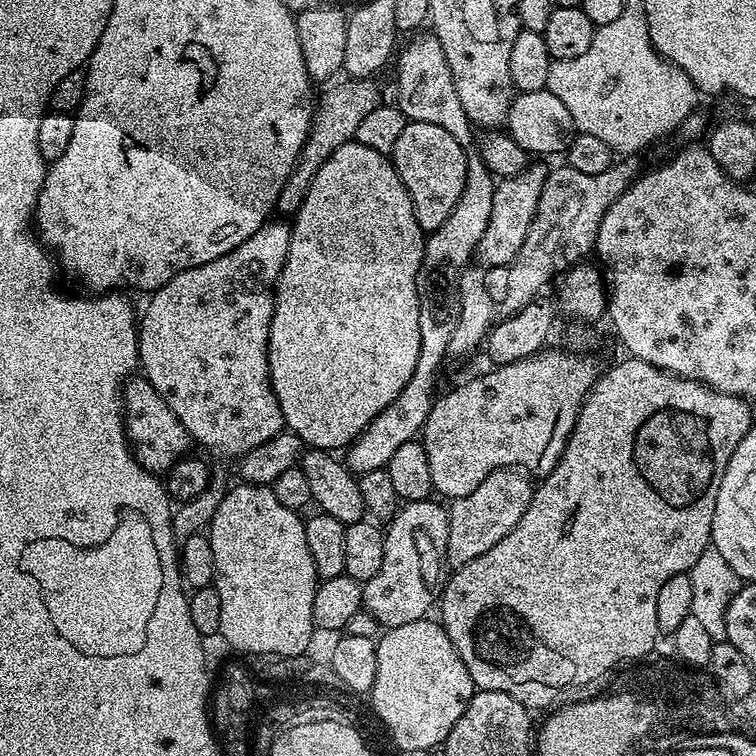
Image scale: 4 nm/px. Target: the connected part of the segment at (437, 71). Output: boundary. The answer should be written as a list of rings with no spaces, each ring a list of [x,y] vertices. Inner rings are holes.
[[[416,34],[411,37],[408,45],[399,49],[396,63],[396,84],[398,86],[397,107],[409,121],[420,121],[442,126],[448,134],[465,148],[471,147],[474,126],[462,109],[454,89],[453,75],[450,74],[449,63],[442,54],[442,46],[438,38],[431,34]]]

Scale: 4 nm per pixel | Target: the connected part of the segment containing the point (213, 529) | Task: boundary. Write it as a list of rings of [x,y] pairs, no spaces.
[[[237,483],[237,488],[229,487],[225,491],[222,502],[218,510],[214,510],[212,523],[206,529],[206,535],[210,542],[210,550],[214,550],[214,566],[216,567],[216,578],[214,587],[218,598],[222,598],[222,622],[220,623],[219,635],[224,636],[224,640],[232,648],[244,652],[248,656],[257,656],[266,654],[267,656],[303,656],[309,651],[308,647],[312,644],[312,632],[314,625],[312,622],[312,611],[314,610],[314,594],[318,577],[314,570],[314,558],[310,558],[310,546],[306,546],[306,530],[304,529],[304,520],[300,512],[290,510],[274,498],[271,487],[258,484]]]

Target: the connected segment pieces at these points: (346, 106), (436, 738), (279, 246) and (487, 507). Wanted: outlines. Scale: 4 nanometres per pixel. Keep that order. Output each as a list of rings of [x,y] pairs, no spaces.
[[[345,81],[332,87],[321,100],[319,97],[317,101],[307,140],[299,152],[295,168],[291,171],[287,184],[283,186],[282,193],[278,196],[275,211],[279,215],[294,216],[296,214],[297,210],[301,208],[302,202],[305,201],[306,194],[309,193],[314,175],[322,168],[326,159],[334,150],[338,150],[338,147],[349,144],[355,139],[359,123],[382,102],[382,97],[373,81]]]
[[[425,618],[406,622],[406,626],[389,628],[379,637],[376,653],[378,674],[374,674],[370,699],[377,718],[384,723],[385,730],[392,735],[393,742],[402,751],[424,752],[427,748],[439,749],[450,730],[454,730],[454,722],[462,718],[462,710],[466,710],[473,692],[477,691],[476,683],[470,678],[470,670],[466,670],[466,662],[458,658],[458,650],[454,650],[454,642],[450,642],[444,625],[435,619]]]
[[[272,218],[246,242],[234,246],[222,258],[182,270],[147,297],[148,305],[138,316],[139,367],[144,379],[162,394],[189,437],[216,456],[239,458],[254,446],[270,442],[285,431],[282,410],[270,382],[268,335],[274,310],[274,289],[290,250],[291,223]]]
[[[497,468],[470,494],[451,501],[448,509],[448,541],[446,554],[448,555],[448,568],[455,570],[466,566],[466,562],[474,562],[478,554],[486,554],[490,546],[498,546],[514,526],[518,526],[518,518],[526,514],[526,506],[530,506],[534,484],[523,471],[515,468]]]

